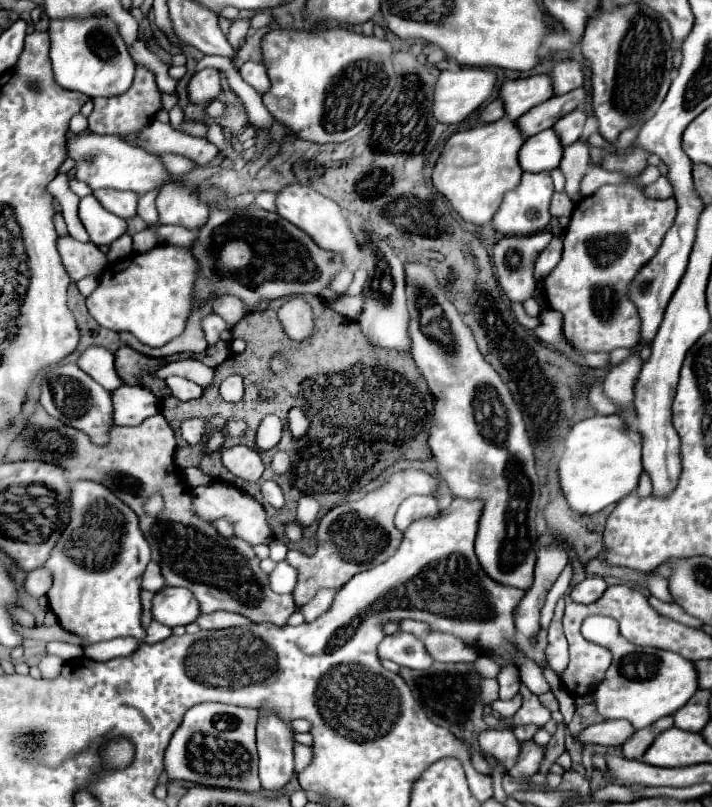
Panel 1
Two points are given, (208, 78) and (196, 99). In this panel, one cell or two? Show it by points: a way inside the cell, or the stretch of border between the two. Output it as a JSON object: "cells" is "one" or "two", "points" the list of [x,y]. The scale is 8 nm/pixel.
{"cells":"one","points":[[207,90]]}

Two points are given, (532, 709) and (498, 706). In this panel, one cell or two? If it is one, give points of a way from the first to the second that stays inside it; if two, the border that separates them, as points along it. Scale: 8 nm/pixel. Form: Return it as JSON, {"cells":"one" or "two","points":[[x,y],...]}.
{"cells":"two","points":[[513,718],[515,716],[515,713],[517,713],[517,711],[519,711],[520,708],[522,708],[522,704],[524,701],[523,696],[520,693]]}

